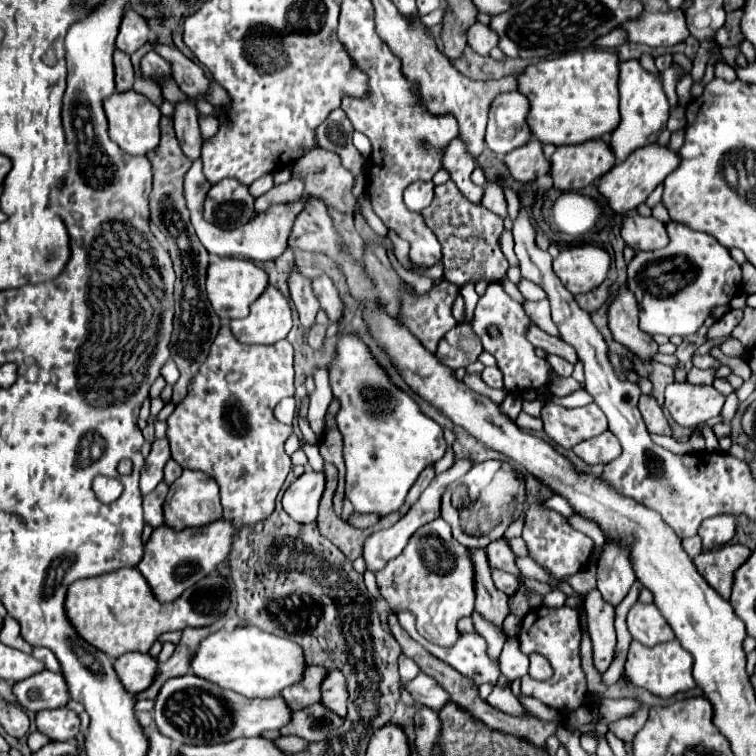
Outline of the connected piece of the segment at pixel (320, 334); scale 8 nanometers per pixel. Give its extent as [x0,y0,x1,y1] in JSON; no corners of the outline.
[309,326,325,350]

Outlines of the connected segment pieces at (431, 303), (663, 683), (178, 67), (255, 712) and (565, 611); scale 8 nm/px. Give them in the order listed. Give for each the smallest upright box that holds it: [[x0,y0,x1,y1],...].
[[401,280,459,352],[625,638,697,698],[153,42,209,98],[153,674,291,744],[519,606,587,716]]

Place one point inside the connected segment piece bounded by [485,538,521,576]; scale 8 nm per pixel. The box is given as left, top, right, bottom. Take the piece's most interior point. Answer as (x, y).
(500, 557)

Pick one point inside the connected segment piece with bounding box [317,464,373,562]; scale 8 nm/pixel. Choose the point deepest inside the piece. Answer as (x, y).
(349, 540)

